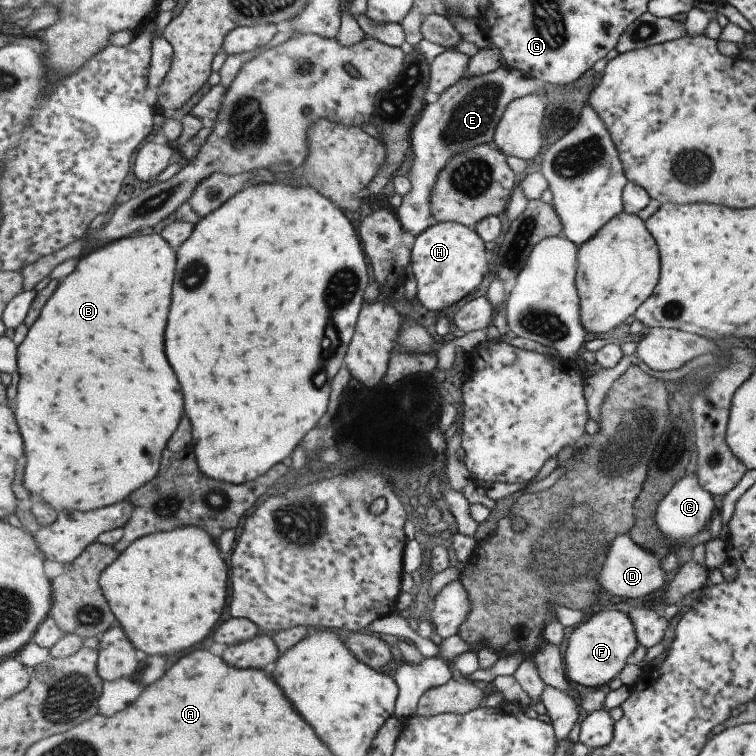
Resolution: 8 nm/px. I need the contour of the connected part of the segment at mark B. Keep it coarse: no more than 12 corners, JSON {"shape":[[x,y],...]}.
{"shape":[[163,234],[83,255],[18,346],[23,485],[125,501],[181,424]]}

